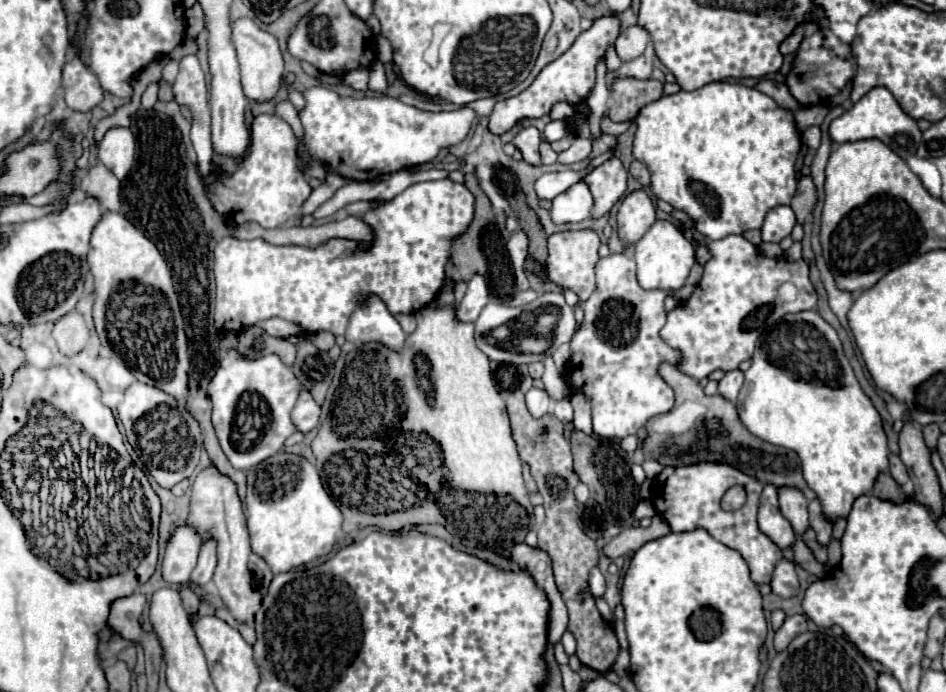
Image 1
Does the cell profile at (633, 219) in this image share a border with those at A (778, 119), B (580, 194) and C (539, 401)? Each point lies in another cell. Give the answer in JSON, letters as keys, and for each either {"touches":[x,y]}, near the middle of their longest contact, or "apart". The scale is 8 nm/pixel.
{"A":{"touches":[651,194]},"B":"apart","C":"apart"}

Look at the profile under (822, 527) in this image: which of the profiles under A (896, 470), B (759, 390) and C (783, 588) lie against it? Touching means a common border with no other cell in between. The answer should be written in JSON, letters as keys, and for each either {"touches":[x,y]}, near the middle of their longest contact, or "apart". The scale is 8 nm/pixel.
{"A":"apart","B":{"touches":[823,513]},"C":"apart"}

